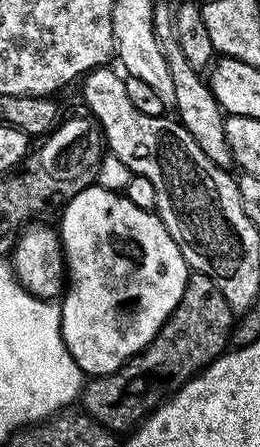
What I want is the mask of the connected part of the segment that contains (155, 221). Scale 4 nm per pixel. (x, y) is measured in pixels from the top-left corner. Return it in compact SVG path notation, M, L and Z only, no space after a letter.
M91 184L85 190L77 189L72 197L67 199L63 205L64 215L60 218L58 233L60 235L60 243L64 246L66 289L62 295L62 301L59 303L60 335L70 352L70 356L74 356L78 368L84 371L85 375L99 376L102 374L113 374L115 370L122 368L122 364L126 364L138 352L146 349L150 344L150 340L154 340L154 336L163 328L166 319L176 311L178 300L182 300L182 292L188 283L190 268L185 264L182 252L178 248L178 244L174 244L170 232L166 232L159 214L151 210L138 208L138 204L134 204L131 200L125 198L123 193L115 190L107 190L97 184Z

